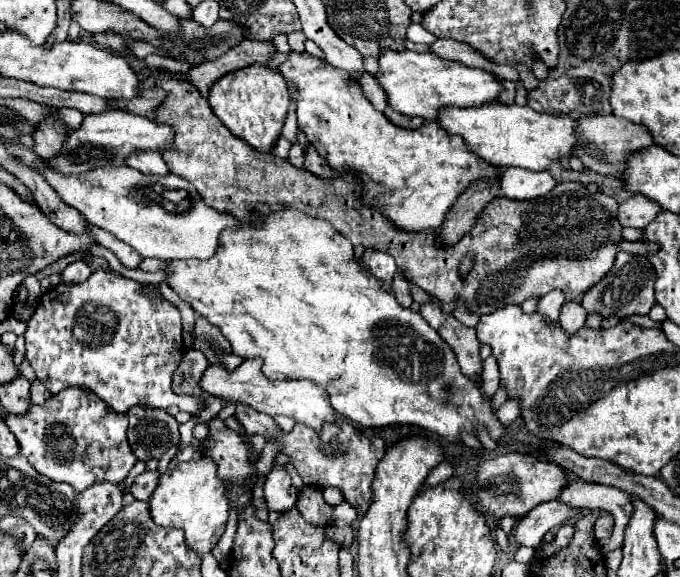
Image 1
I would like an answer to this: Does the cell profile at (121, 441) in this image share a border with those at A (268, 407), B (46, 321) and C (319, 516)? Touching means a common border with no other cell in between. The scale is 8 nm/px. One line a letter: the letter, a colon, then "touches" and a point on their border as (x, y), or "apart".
A: apart
B: touches (107, 404)
C: apart

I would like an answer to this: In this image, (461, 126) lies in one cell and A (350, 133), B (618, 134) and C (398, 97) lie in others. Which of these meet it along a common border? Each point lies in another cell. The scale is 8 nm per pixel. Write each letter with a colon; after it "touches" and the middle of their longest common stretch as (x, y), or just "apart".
A: touches (467, 146)
B: touches (575, 137)
C: touches (463, 106)

